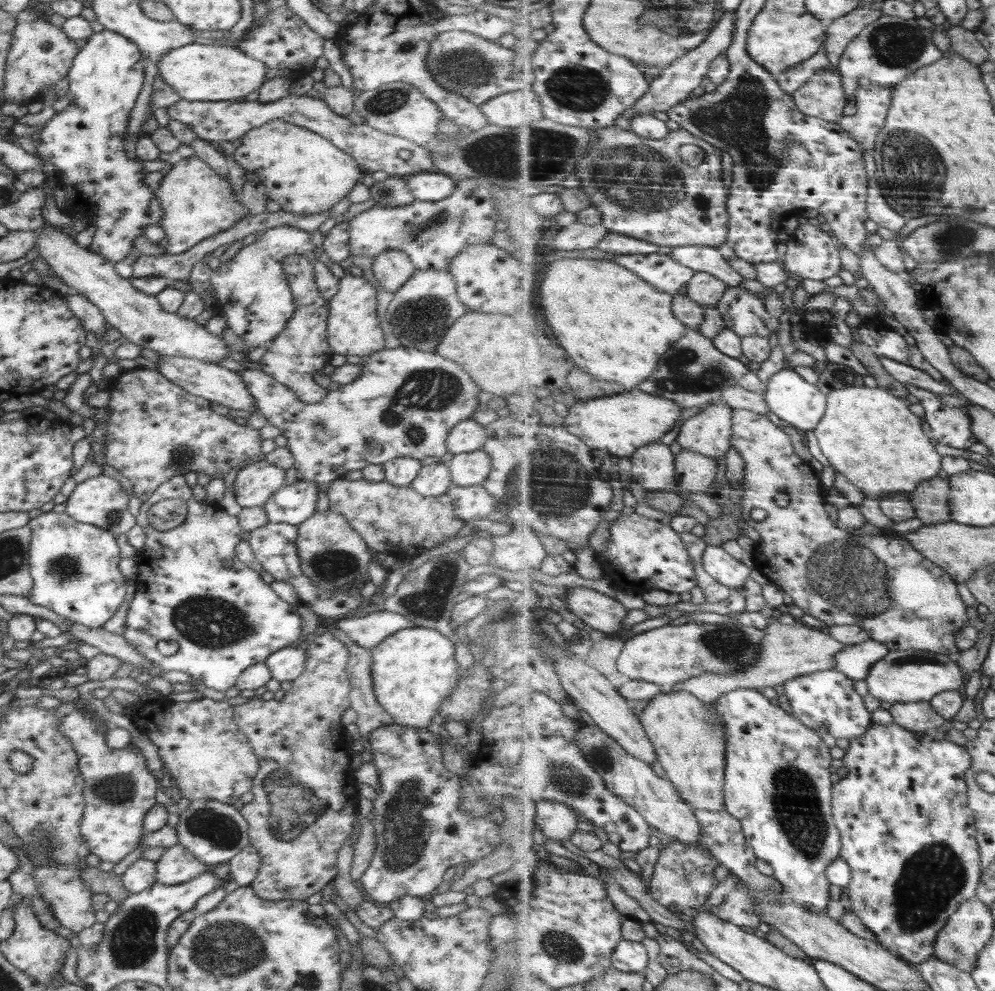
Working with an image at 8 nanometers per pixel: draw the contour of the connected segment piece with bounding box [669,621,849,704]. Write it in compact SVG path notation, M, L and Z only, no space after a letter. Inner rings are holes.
M774 622L766 628L762 652L758 660L742 668L742 671L732 675L716 675L707 673L706 675L688 680L686 683L679 683L670 687L670 690L688 690L696 694L703 702L714 704L721 700L723 695L739 690L740 688L762 689L762 687L774 687L780 684L785 685L790 680L794 680L803 675L815 674L816 672L836 669L836 656L846 650L846 644L834 638L827 628L816 628L798 622L794 625Z

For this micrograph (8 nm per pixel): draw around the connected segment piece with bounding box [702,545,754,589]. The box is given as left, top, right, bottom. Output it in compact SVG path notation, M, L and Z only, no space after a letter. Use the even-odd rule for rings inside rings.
M709 545L704 552L702 563L708 574L733 589L744 589L744 586L748 584L748 578L753 575L754 568L734 558L722 546Z

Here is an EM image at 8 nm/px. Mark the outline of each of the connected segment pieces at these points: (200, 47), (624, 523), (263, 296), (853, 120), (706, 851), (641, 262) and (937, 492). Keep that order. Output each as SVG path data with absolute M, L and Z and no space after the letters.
M192 43L166 52L158 66L158 75L180 97L192 102L235 101L256 92L266 78L266 64L233 46Z
M642 514L622 515L610 523L612 538L600 555L609 579L617 589L646 594L648 590L665 590L684 594L699 586L696 564L688 554L678 530L665 520L647 518Z
M278 226L266 230L254 244L243 246L234 258L221 262L216 270L212 270L210 284L216 296L212 312L224 316L227 328L244 340L244 348L237 356L239 359L249 359L246 348L252 350L274 340L286 329L288 320L296 312L294 295L281 268L288 256L304 256L311 261L315 269L316 288L324 300L329 301L338 294L340 278L335 278L330 268L317 260L315 248L310 233L294 226Z
M868 77L860 78L860 84L854 95L857 113L852 117L844 116L839 122L862 143L864 154L875 154L878 135L886 126L893 104L895 87L882 86Z
M682 841L672 842L661 853L650 881L653 897L667 907L674 905L685 912L698 911L708 903L714 890L720 885L716 870L718 866L722 866L722 861L705 845L690 845Z
M608 253L608 261L628 268L643 280L652 282L662 292L681 294L685 292L697 271L675 260L671 253L618 254Z
M936 476L912 492L911 499L917 508L917 517L925 525L948 523L953 520L950 491L949 480Z

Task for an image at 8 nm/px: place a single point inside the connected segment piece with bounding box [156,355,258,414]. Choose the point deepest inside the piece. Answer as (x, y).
(211, 381)

